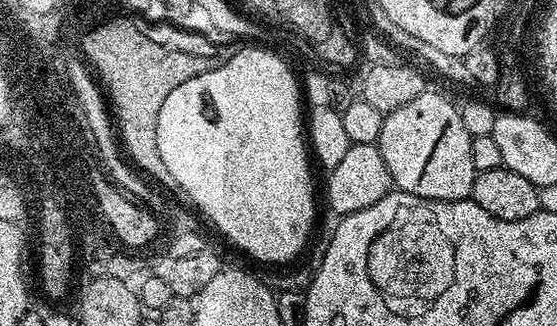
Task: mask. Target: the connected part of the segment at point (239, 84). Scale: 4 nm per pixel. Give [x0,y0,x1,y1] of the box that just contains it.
[156,48,314,264]

